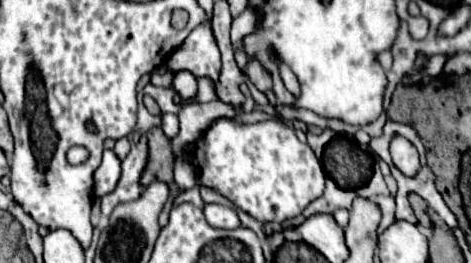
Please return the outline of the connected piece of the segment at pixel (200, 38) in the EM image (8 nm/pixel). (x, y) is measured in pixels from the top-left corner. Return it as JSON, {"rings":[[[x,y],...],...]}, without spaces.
{"rings":[[[210,25],[196,27],[182,47],[166,63],[172,71],[190,71],[194,77],[210,77],[216,81],[220,71],[220,53],[212,35]]]}

